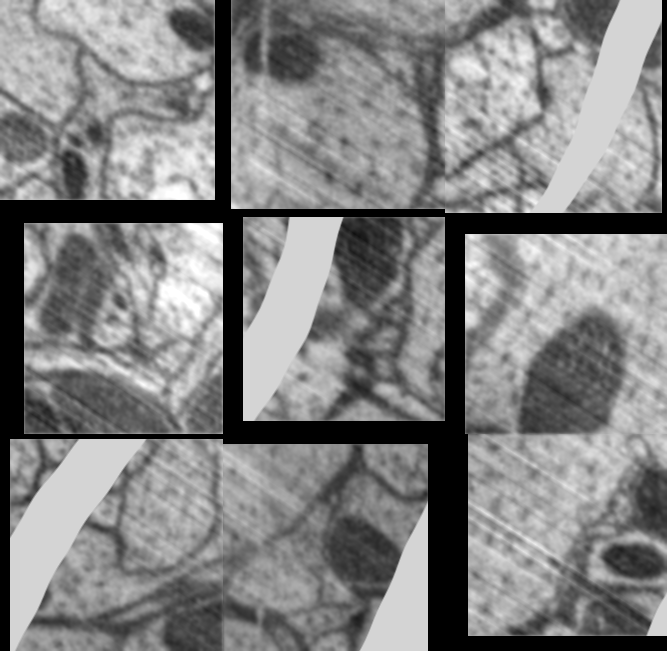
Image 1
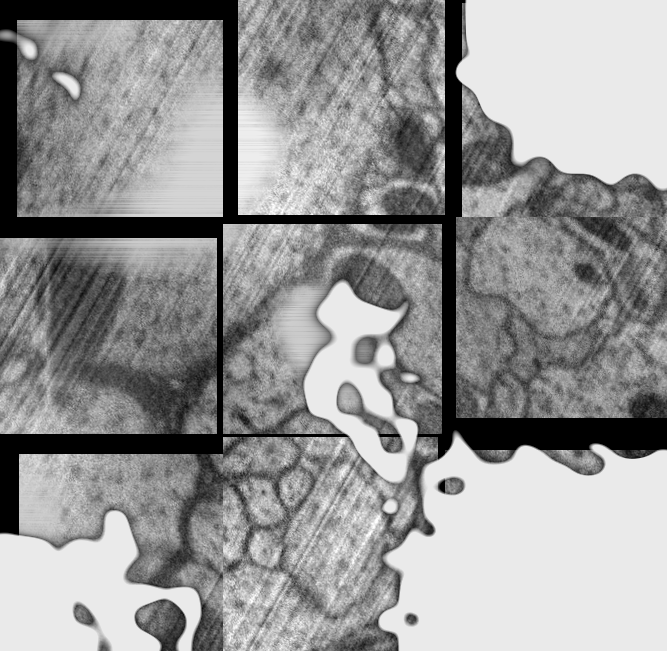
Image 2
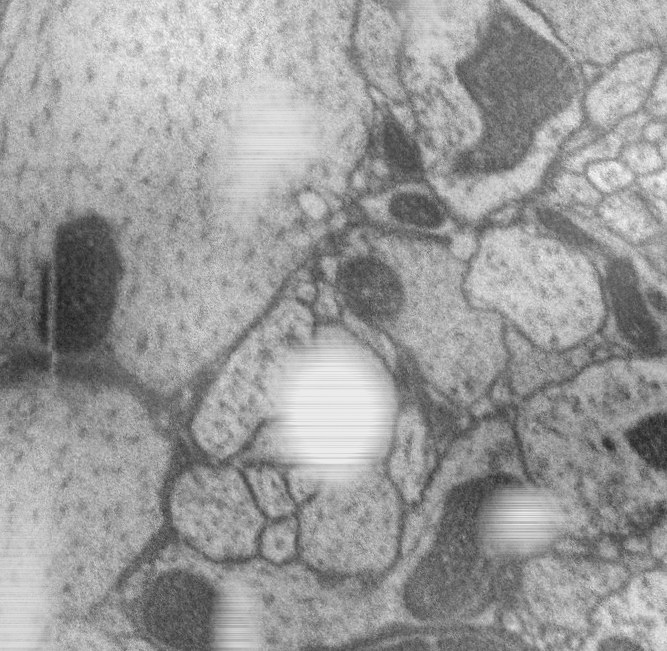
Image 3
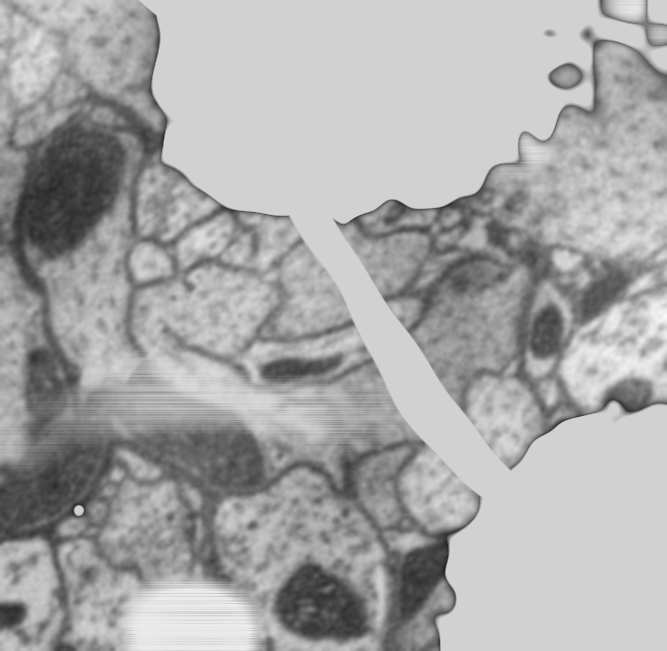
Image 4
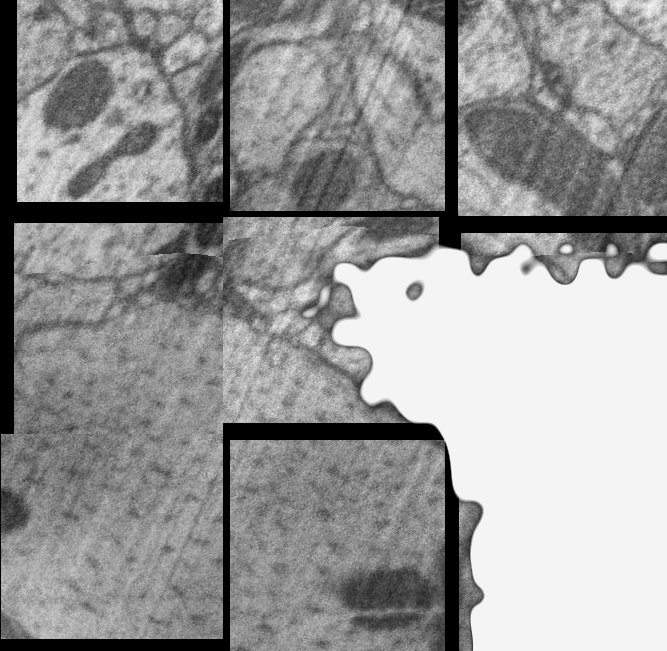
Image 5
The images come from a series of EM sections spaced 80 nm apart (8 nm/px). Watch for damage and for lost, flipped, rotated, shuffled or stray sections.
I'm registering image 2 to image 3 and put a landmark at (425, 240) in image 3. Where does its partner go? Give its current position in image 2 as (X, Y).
(422, 247)

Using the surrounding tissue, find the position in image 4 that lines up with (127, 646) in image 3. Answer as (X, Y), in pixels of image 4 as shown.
(41, 105)

